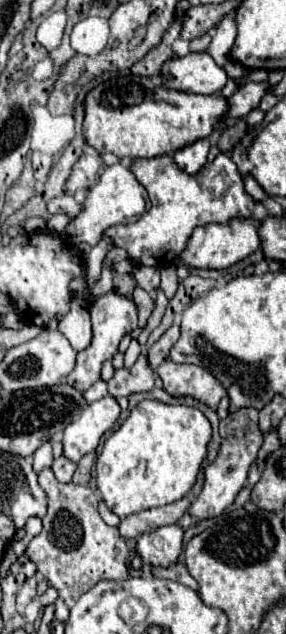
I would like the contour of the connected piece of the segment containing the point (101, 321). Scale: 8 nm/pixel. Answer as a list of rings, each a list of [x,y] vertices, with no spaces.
[[[109,291],[101,297],[97,297],[93,303],[89,303],[89,313],[91,313],[91,325],[93,325],[91,345],[77,353],[77,365],[65,379],[71,387],[75,387],[81,393],[85,389],[89,389],[99,379],[99,371],[101,371],[103,361],[113,359],[113,355],[117,353],[121,337],[137,327],[137,307],[135,307],[135,303],[131,299],[127,299],[125,295],[119,295],[115,291]]]

